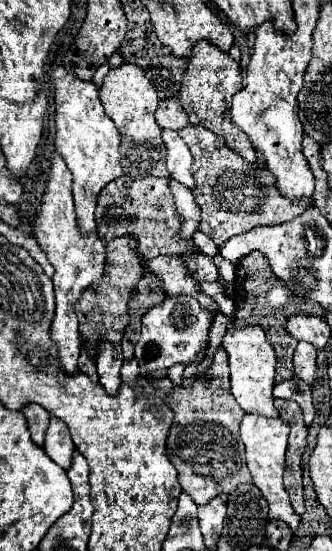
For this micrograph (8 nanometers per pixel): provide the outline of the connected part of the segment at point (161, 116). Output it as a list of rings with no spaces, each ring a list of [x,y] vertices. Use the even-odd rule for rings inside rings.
[[[164,99],[160,103],[160,107],[156,109],[156,123],[162,129],[172,129],[172,131],[180,131],[182,127],[188,125],[188,115],[182,109],[178,99]]]

